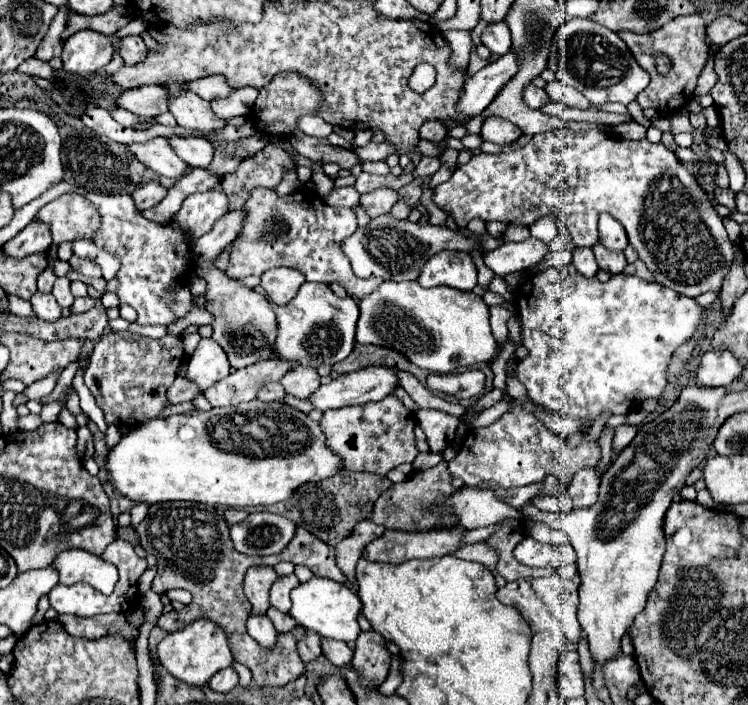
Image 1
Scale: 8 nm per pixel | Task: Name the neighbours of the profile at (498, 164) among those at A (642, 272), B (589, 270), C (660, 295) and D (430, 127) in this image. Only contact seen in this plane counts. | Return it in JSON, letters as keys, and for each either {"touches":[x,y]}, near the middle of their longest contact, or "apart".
{"A":{"touches":[647,268]},"B":{"touches":[583,246]},"C":{"touches":[673,289]},"D":"apart"}

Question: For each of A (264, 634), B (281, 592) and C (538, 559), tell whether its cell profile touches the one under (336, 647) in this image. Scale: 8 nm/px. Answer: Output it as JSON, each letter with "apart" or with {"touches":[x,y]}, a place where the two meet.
{"A":"apart","B":"apart","C":"apart"}

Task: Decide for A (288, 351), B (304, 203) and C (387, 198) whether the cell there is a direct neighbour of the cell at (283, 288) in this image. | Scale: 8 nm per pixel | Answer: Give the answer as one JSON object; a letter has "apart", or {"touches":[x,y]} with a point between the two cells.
{"A":{"touches":[291,298]},"B":{"touches":[286,267]},"C":"apart"}

